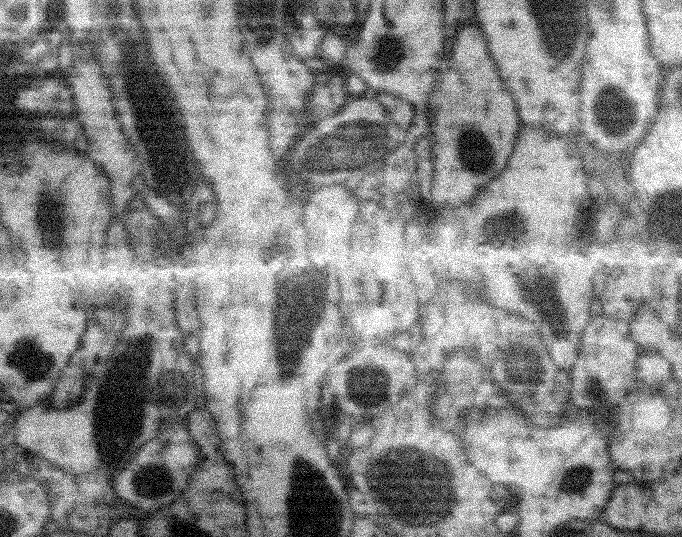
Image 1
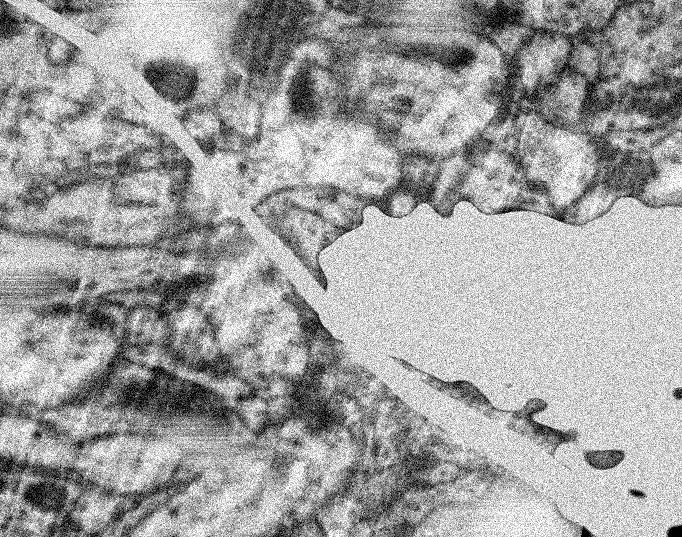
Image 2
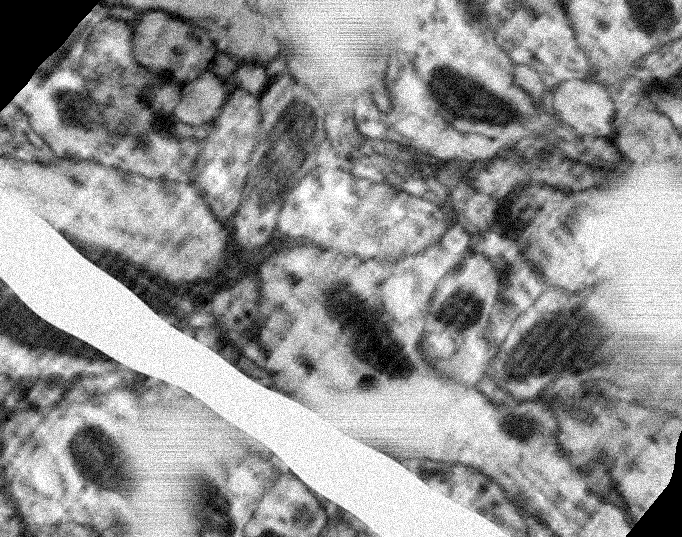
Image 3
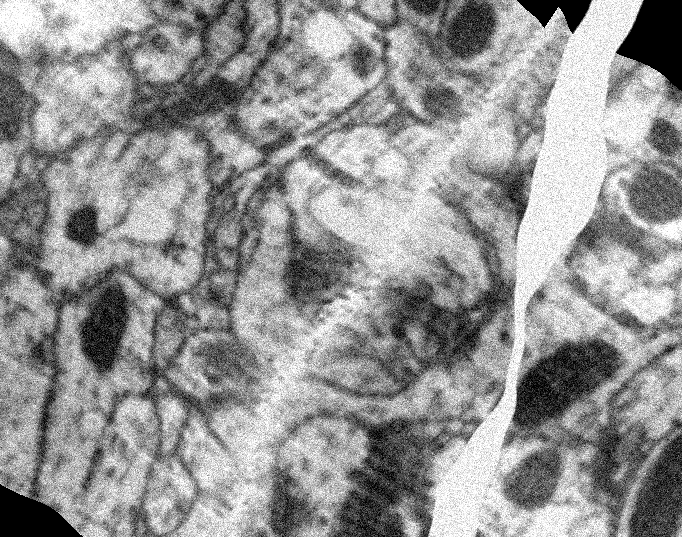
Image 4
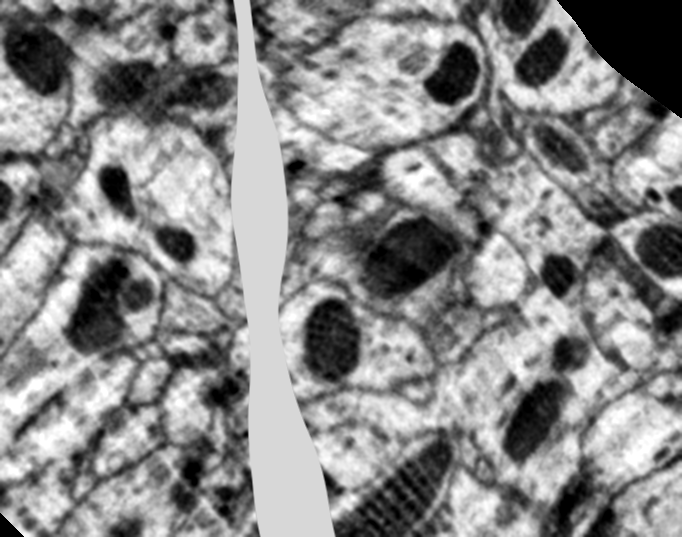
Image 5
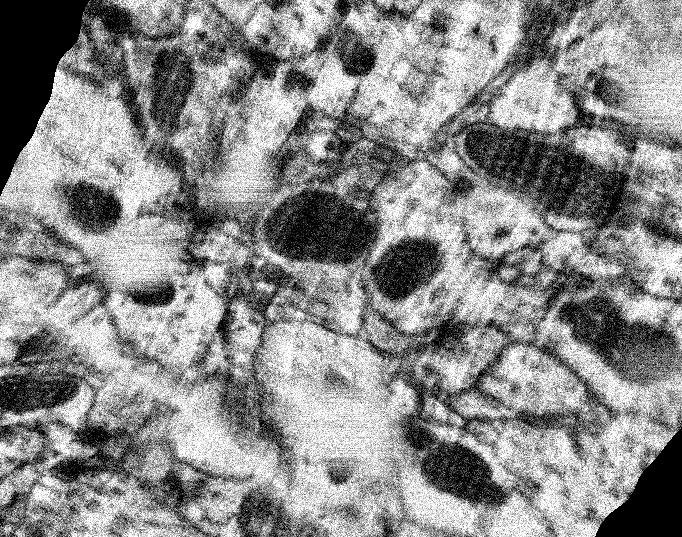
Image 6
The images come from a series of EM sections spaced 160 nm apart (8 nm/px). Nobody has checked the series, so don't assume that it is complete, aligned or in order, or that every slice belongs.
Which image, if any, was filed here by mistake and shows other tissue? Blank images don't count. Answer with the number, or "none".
none

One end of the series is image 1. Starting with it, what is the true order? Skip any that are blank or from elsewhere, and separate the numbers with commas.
1, 3, 4, 5, 6, 2

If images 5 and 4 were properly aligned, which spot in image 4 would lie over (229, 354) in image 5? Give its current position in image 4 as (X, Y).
(216, 368)

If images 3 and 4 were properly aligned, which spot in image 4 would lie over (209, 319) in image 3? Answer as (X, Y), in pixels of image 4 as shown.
(421, 398)

